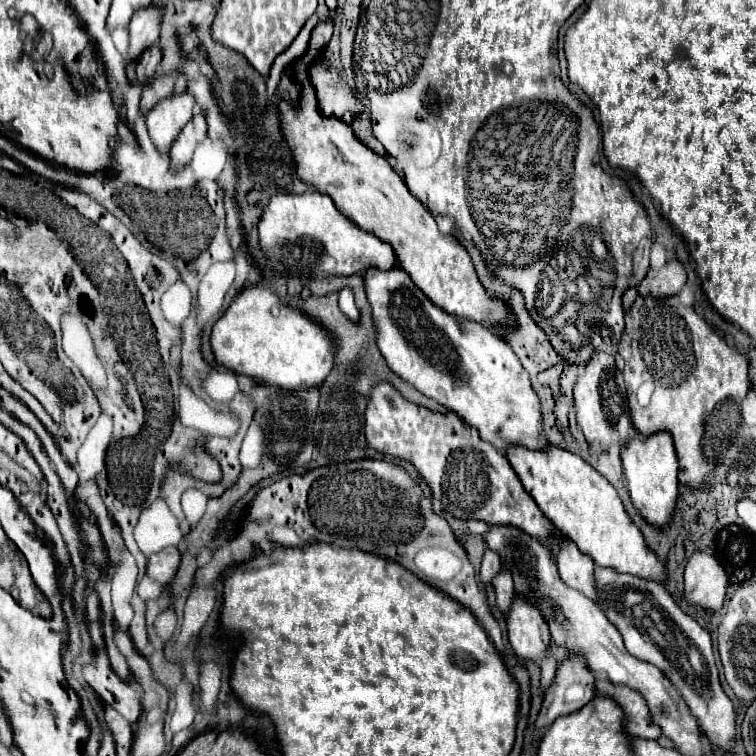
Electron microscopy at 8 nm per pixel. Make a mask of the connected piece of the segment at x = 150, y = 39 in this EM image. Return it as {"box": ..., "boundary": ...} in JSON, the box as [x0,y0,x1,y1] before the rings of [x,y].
{"box":[127,6,161,62],"boundary":[[[155,6],[139,10],[133,16],[133,20],[129,24],[129,50],[127,50],[129,62],[137,60],[145,50],[149,50],[153,44],[157,44],[159,20],[161,20],[161,14]]]}

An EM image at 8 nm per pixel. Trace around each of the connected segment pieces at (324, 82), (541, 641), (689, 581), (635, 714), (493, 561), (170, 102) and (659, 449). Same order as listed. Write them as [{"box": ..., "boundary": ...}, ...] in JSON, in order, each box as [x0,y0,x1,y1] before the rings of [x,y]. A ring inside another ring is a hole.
[{"box":[311,58,363,122],"boundary":[[[323,58],[321,64],[317,64],[311,70],[311,76],[321,76],[313,80],[313,86],[317,86],[317,96],[323,100],[325,114],[337,114],[339,118],[345,118],[347,122],[353,120],[363,110],[363,104],[359,98],[355,98],[355,92],[351,92],[337,74],[329,68],[327,60]]]},{"box":[507,598,551,662],"boundary":[[[515,598],[507,614],[507,632],[513,652],[521,660],[541,662],[551,648],[549,626],[541,612],[523,598]]]},{"box":[685,552,727,610],"boundary":[[[695,552],[685,566],[685,600],[705,610],[721,610],[725,602],[727,574],[713,554]]]},{"box":[595,680,661,738],"boundary":[[[595,680],[595,694],[615,700],[623,708],[623,730],[641,738],[659,738],[661,728],[653,724],[647,702],[629,686],[615,686],[605,680]]]},{"box":[479,550,501,586],"boundary":[[[485,550],[483,556],[483,564],[481,564],[481,574],[479,578],[485,582],[485,586],[491,586],[493,578],[501,572],[501,560],[497,558],[497,554],[493,554],[491,550]]]},{"box":[147,92,193,154],"boundary":[[[187,92],[181,96],[171,96],[159,102],[147,116],[147,130],[161,154],[169,154],[173,142],[177,140],[183,126],[193,118],[193,96]]]},{"box":[623,432,679,530],"boundary":[[[659,432],[657,436],[635,436],[623,450],[623,472],[627,478],[627,488],[633,500],[635,510],[643,520],[647,520],[651,526],[665,530],[671,522],[679,490],[677,490],[677,456],[673,448],[673,440],[667,432]]]}]

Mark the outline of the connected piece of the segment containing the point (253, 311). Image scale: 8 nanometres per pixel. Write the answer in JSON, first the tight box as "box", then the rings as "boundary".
{"box":[209,286,333,390],"boundary":[[[261,286],[239,292],[215,322],[209,342],[217,364],[275,388],[301,390],[319,386],[333,366],[333,334],[291,306],[281,304],[275,292]]]}

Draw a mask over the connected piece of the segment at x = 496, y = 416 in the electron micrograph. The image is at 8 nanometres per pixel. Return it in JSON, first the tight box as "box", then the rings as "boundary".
{"box":[363,268,541,452],"boundary":[[[367,268],[363,272],[365,294],[373,310],[373,324],[377,332],[377,346],[387,360],[389,368],[413,384],[421,394],[447,406],[447,410],[457,412],[465,422],[479,428],[481,436],[491,442],[497,450],[505,452],[507,444],[523,444],[529,448],[541,448],[541,406],[539,398],[531,388],[529,374],[521,366],[519,358],[513,354],[511,346],[497,336],[489,326],[475,320],[459,322],[457,316],[435,306],[411,280],[411,276],[401,268],[377,270]]]}

